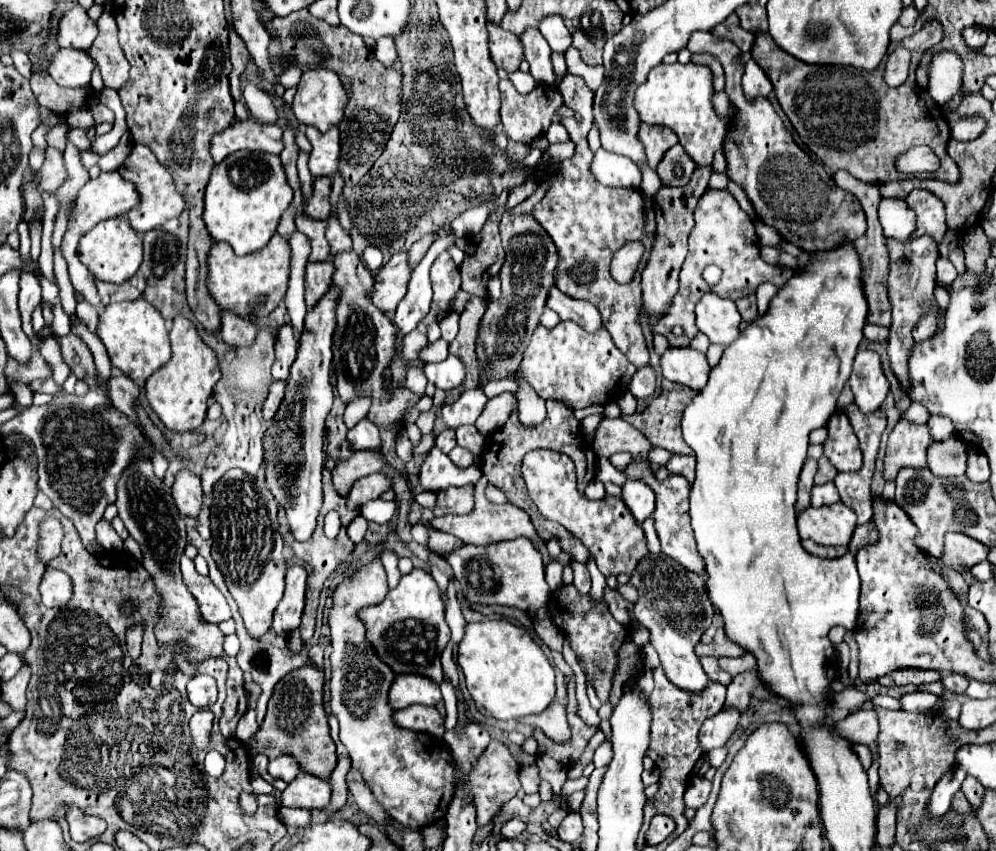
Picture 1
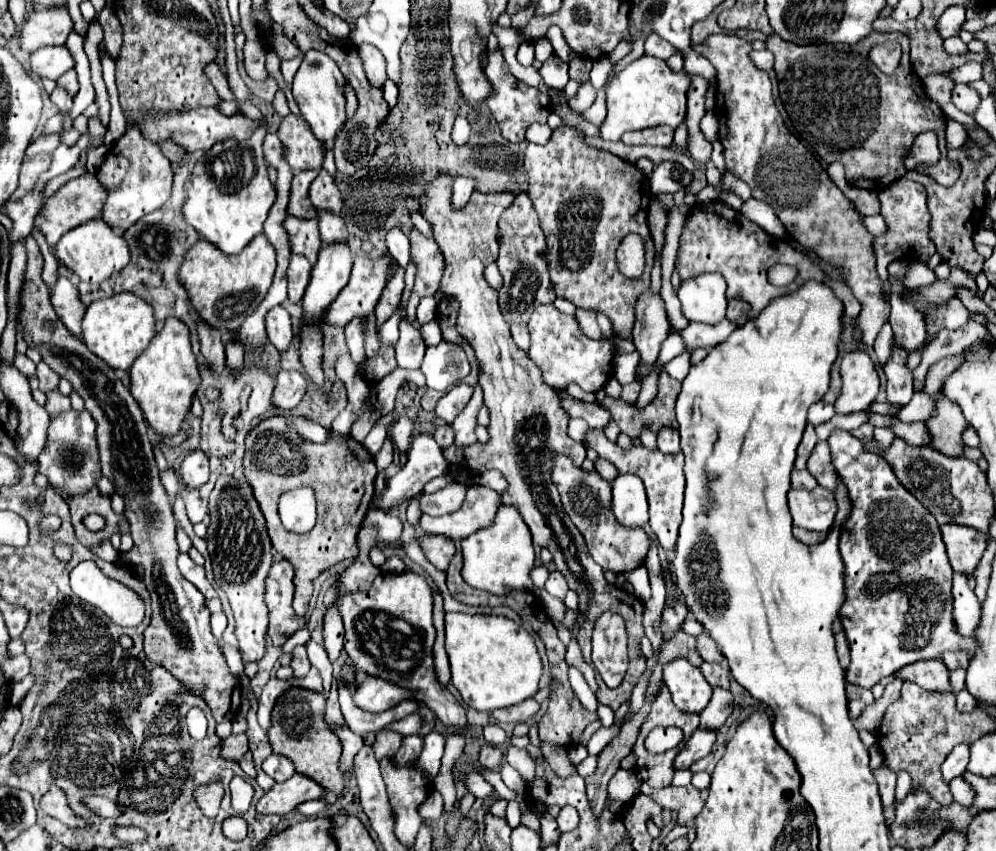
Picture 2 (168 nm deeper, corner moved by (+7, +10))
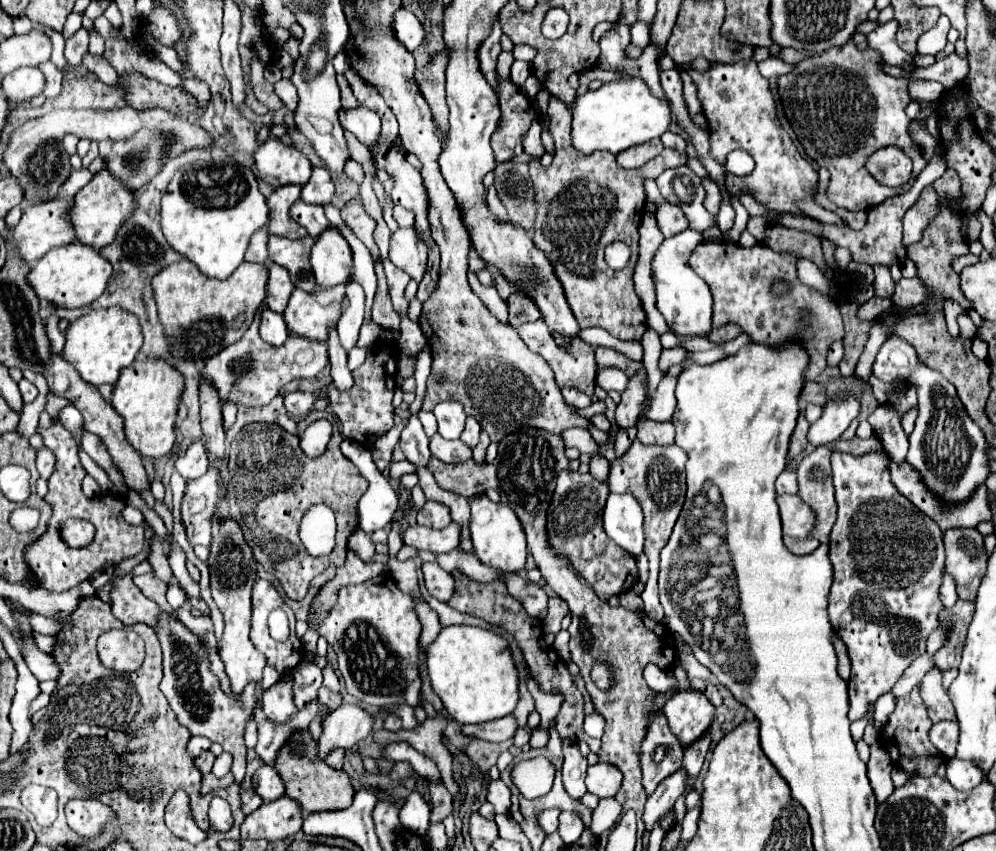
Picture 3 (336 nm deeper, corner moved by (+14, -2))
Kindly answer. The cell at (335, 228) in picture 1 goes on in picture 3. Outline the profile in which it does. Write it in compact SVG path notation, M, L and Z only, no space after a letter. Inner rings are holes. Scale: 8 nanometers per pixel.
M314 166L312 178L302 188L302 200L308 204L326 204L334 196L334 184L330 178L330 172L326 168Z

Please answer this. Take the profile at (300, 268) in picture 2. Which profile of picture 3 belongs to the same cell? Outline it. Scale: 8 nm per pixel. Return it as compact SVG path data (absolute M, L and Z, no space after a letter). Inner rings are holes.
M274 262L268 264L268 288L266 288L266 304L270 310L282 314L288 304L288 294L292 294L292 284L288 272Z

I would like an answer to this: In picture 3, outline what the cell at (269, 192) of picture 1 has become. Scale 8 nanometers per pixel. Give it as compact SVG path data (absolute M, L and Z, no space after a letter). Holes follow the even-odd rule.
M224 160L220 168L212 170L208 168L208 174L202 174L198 178L196 172L188 170L178 170L172 178L172 182L166 188L166 194L162 198L162 208L160 208L160 226L162 232L168 240L168 244L188 258L196 268L206 276L206 278L216 278L216 280L226 280L244 260L248 242L256 230L266 226L268 222L268 206L266 198L258 190L258 180L252 170L242 168L234 160Z

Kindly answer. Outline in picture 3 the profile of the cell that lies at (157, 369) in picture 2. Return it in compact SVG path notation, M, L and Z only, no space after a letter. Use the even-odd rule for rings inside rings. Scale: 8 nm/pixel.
M136 360L130 368L124 368L118 382L114 384L112 406L124 418L124 434L130 446L140 456L162 458L174 446L174 420L178 400L184 388L184 380L178 370L168 366L164 360Z

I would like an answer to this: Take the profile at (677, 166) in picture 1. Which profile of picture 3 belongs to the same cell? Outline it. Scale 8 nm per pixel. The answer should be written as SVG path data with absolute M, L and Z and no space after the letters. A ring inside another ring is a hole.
M678 166L672 170L662 172L658 178L660 194L666 202L676 204L686 214L690 228L704 230L706 226L714 226L714 216L704 208L706 190L702 184L702 178L698 178L688 166Z

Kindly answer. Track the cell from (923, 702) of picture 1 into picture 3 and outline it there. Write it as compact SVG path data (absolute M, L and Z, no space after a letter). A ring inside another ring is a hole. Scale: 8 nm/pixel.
M928 654L918 656L918 658L910 664L910 668L902 674L902 678L896 682L896 688L892 688L892 692L898 694L898 696L908 694L908 690L912 690L912 686L916 686L916 684L924 678L924 674L930 672L932 668L934 668L934 662L932 662L932 658L930 658Z

